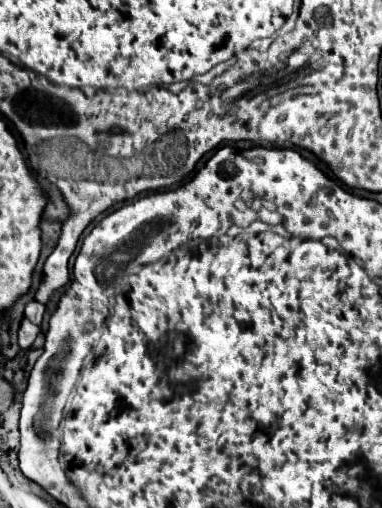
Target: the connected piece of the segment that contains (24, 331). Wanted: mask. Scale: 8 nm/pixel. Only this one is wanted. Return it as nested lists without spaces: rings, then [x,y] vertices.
[[[23,318],[18,329],[18,344],[22,350],[27,350],[32,345],[34,339],[40,333],[40,327],[33,324],[27,318]]]

